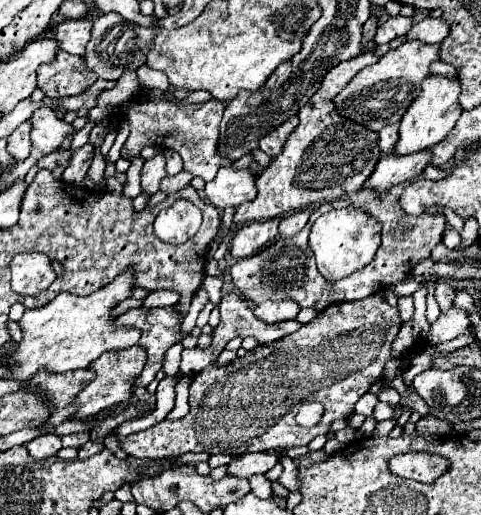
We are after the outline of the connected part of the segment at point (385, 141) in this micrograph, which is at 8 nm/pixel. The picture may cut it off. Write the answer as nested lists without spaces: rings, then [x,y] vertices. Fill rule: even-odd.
[[[398,124],[384,126],[380,130],[380,150],[382,150],[382,154],[390,154],[396,140],[398,140]]]

